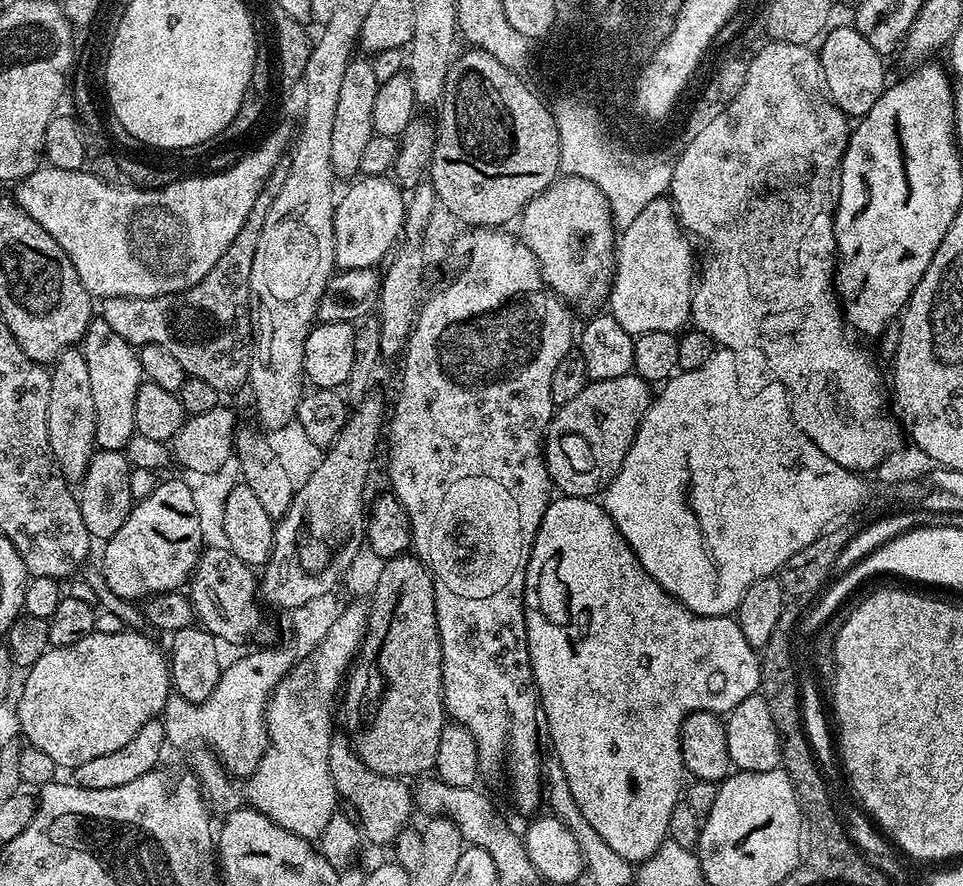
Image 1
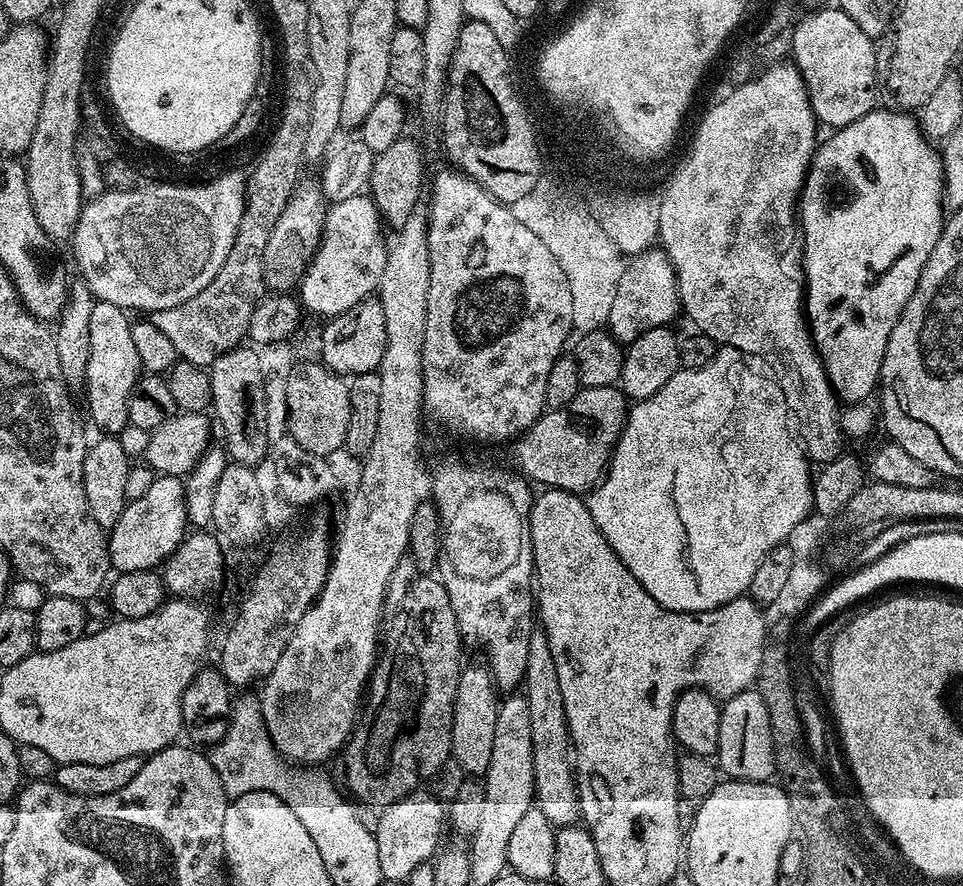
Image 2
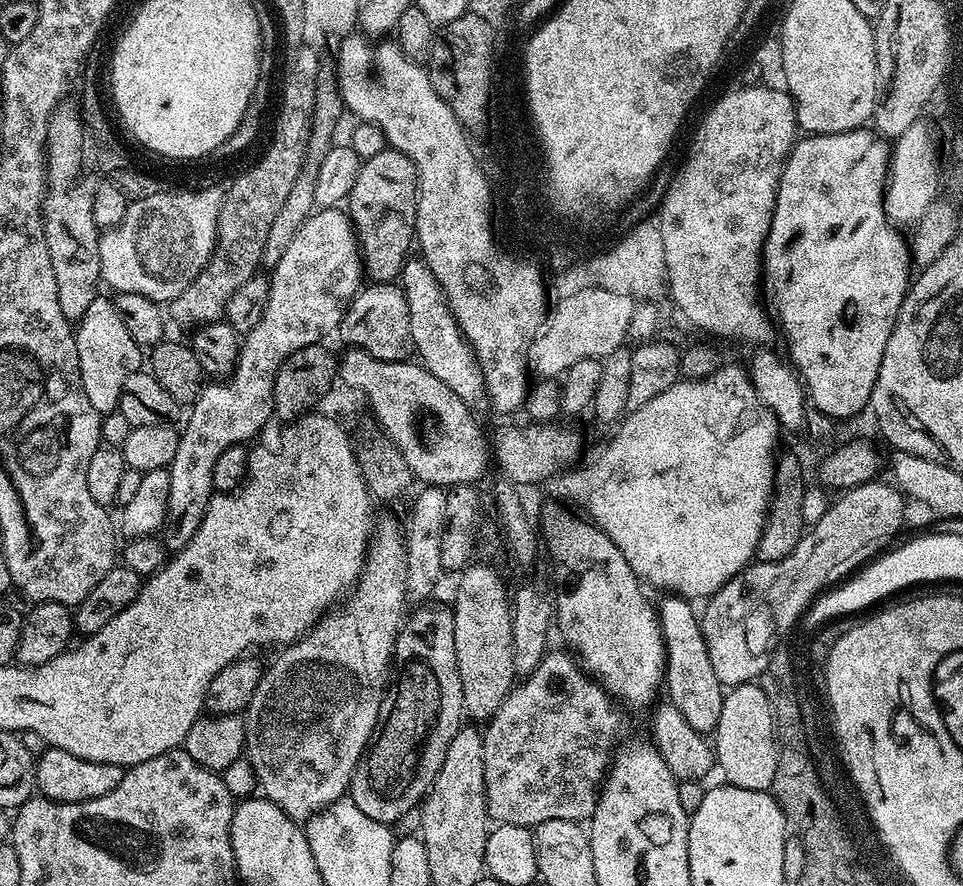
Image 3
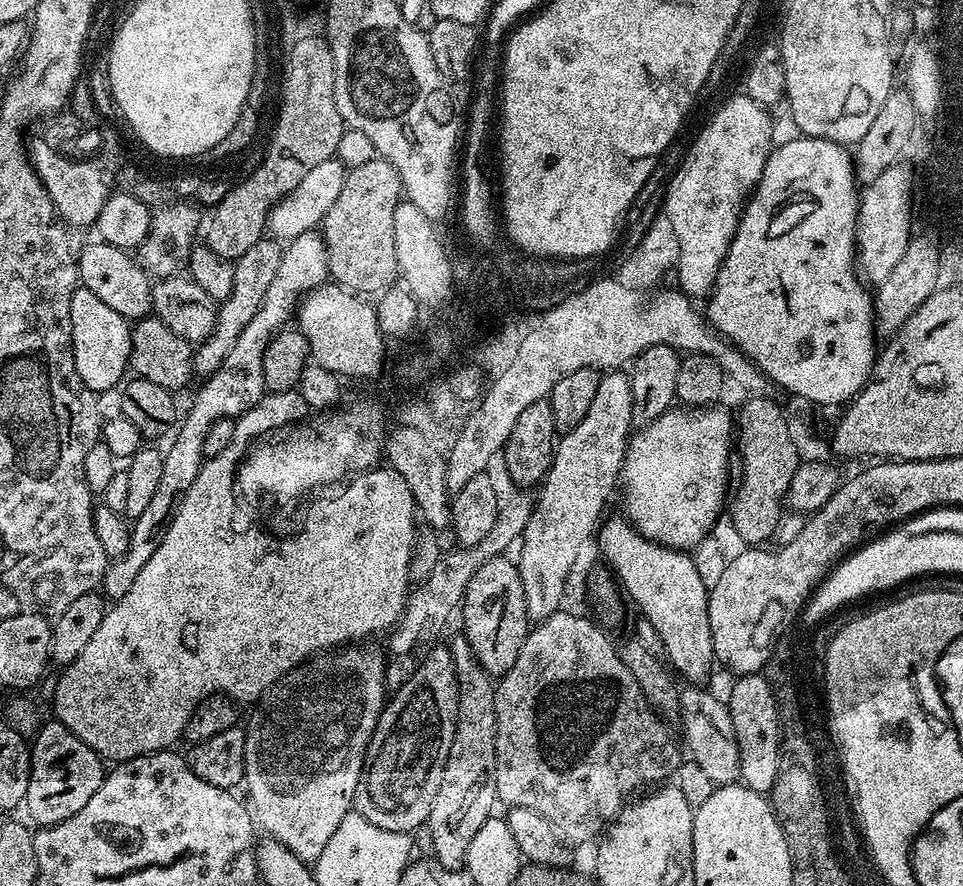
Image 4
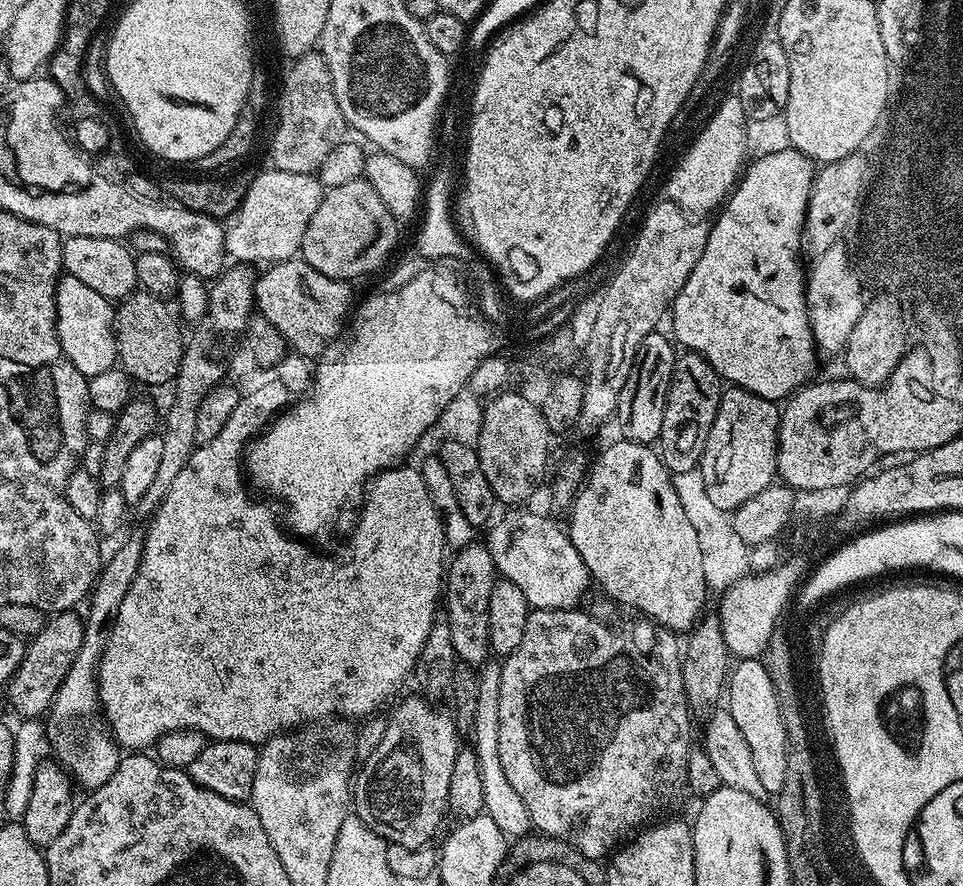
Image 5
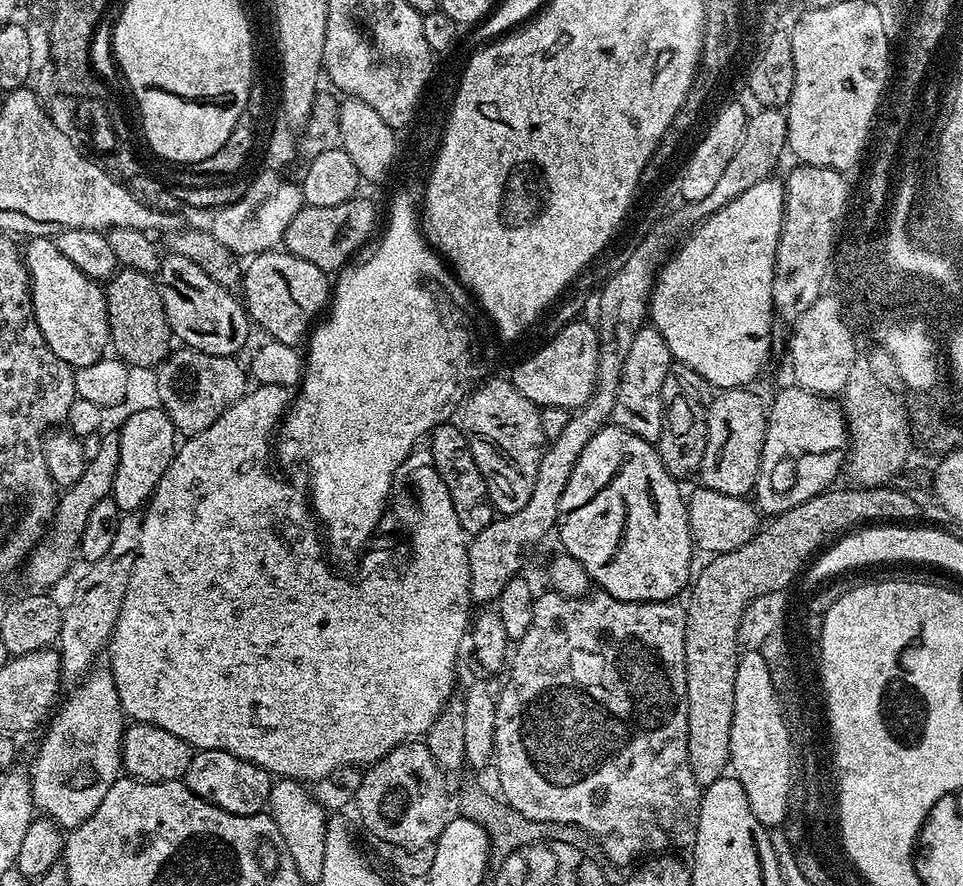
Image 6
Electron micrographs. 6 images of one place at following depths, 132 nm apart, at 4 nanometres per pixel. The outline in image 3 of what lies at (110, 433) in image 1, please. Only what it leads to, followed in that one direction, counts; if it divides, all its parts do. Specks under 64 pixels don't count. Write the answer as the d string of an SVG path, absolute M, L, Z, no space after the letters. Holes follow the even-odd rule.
M101 294L86 306L86 314L75 325L76 345L78 346L78 366L82 390L86 390L86 398L90 406L98 413L115 412L120 407L120 395L126 378L134 371L140 360L141 345L130 338L130 330L122 323L115 303Z

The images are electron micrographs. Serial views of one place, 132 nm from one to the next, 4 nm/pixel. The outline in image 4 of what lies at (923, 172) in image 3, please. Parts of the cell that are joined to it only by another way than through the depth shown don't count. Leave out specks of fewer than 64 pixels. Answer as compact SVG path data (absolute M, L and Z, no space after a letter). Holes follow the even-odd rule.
M893 165L868 184L861 193L857 205L856 243L859 273L873 284L884 281L898 264L912 237L912 194L914 198L914 174Z

